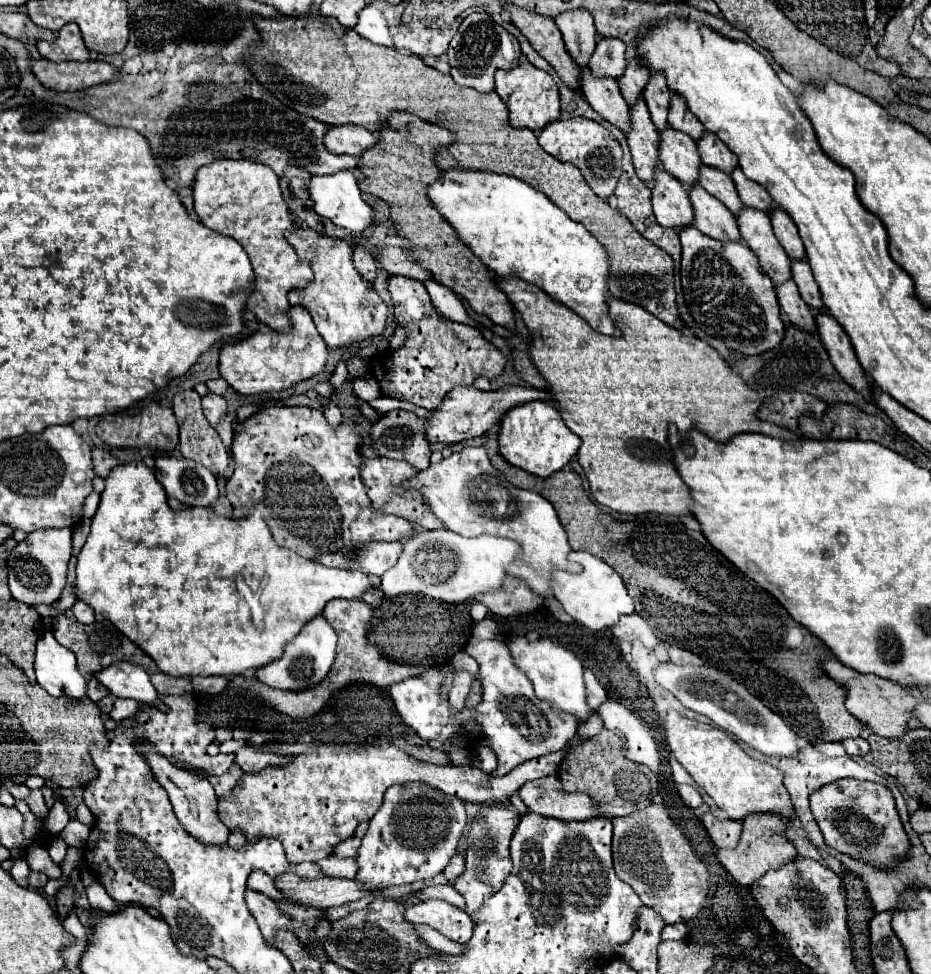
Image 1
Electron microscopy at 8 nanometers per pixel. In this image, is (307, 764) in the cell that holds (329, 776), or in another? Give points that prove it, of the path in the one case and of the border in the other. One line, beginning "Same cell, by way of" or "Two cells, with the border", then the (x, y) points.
Same cell, by way of (331, 776), (336, 761)

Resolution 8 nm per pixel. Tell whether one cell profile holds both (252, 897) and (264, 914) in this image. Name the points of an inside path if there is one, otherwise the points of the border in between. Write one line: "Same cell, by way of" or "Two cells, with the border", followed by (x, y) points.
Same cell, by way of (259, 907)

